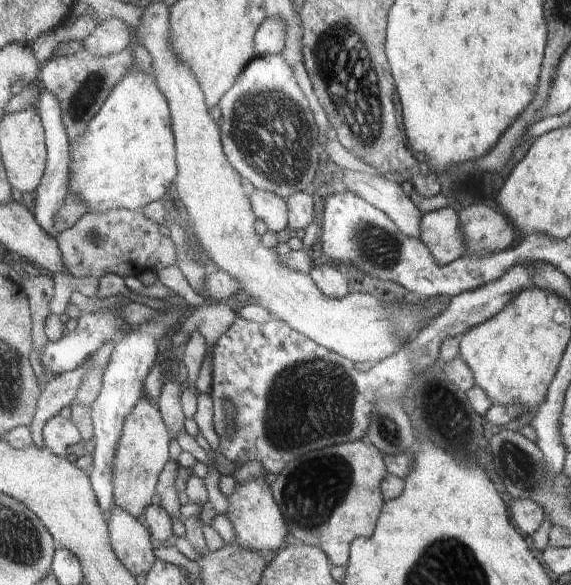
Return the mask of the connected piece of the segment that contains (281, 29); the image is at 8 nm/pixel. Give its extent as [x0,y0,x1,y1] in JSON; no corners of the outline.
[255,17,287,56]

